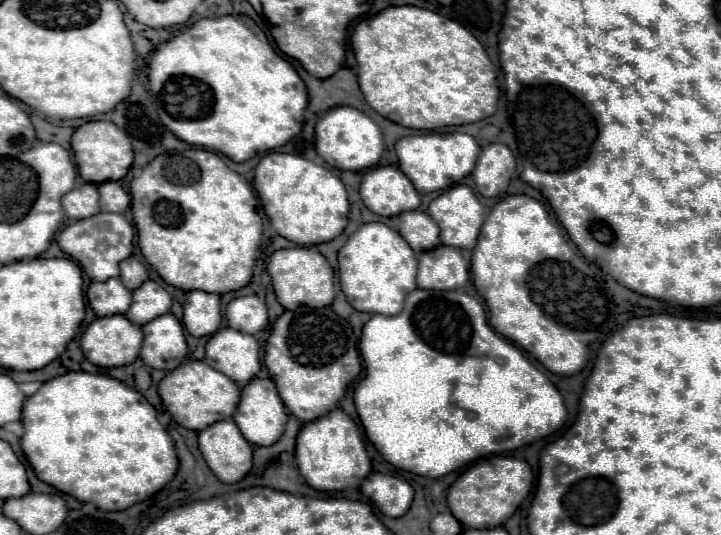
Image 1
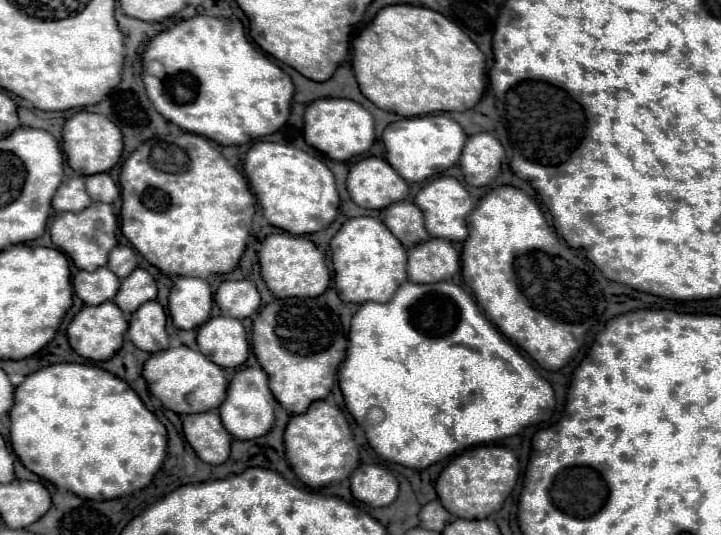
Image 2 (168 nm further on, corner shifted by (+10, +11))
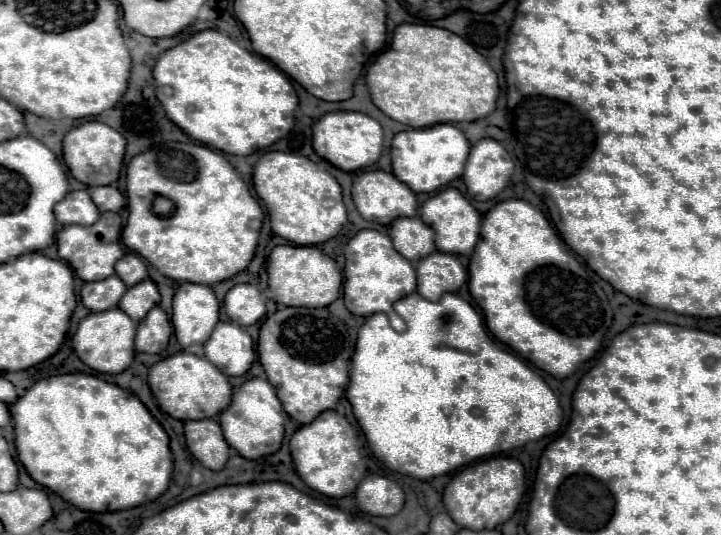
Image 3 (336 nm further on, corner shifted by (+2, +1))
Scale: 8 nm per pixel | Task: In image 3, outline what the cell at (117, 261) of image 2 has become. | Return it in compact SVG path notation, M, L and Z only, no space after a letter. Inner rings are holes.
M126 254L120 262L116 262L116 276L126 284L126 286L134 286L136 282L142 282L148 272L146 272L146 264L140 256L136 254Z

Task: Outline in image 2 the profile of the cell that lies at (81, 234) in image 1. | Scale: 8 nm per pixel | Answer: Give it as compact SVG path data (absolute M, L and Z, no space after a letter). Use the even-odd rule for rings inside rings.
M92 204L84 212L62 212L57 214L51 221L48 232L52 236L52 242L66 252L74 264L80 270L96 270L106 266L108 252L116 246L116 230L118 230L118 218L114 216L110 204Z

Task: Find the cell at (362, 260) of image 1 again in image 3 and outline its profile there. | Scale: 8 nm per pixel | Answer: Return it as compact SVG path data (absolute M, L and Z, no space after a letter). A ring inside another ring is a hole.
M360 230L348 244L346 244L346 266L344 266L344 306L356 316L370 316L376 312L386 312L394 316L392 304L416 290L416 274L414 266L402 258L388 234L378 230Z

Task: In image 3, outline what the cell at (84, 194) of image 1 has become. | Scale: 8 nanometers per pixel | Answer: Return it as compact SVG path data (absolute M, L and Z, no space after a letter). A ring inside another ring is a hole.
M86 190L70 192L64 200L60 200L54 206L54 214L56 214L56 220L64 226L68 226L68 224L90 226L100 216L100 212L96 210L96 206Z

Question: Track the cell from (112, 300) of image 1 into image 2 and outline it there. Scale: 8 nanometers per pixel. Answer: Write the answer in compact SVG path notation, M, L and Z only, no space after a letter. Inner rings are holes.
M106 266L98 268L94 272L86 272L80 270L74 280L74 292L80 300L84 300L84 304L88 306L96 306L102 304L106 300L114 300L118 288L120 288L120 280L114 272L110 272Z

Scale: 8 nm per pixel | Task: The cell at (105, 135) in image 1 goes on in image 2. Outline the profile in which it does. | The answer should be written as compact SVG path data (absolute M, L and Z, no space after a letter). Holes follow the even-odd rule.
M76 112L72 118L66 120L62 140L64 140L62 148L64 148L64 154L66 154L68 166L78 176L108 172L122 156L122 132L112 120L108 120L102 114Z

